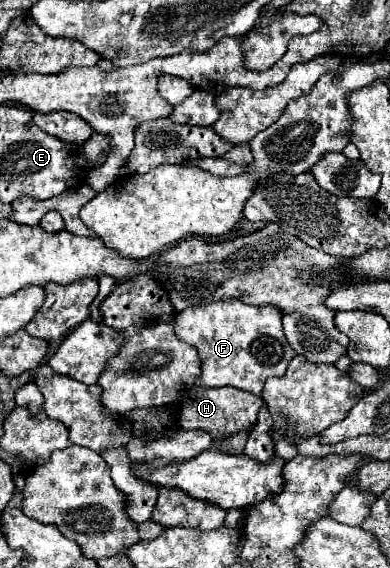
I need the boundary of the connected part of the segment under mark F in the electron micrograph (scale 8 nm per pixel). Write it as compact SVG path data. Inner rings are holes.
M223 298L177 312L173 324L175 336L199 352L201 376L195 380L195 386L233 386L259 396L265 380L283 376L289 360L295 356L283 334L281 314L271 306L253 308L237 298Z

